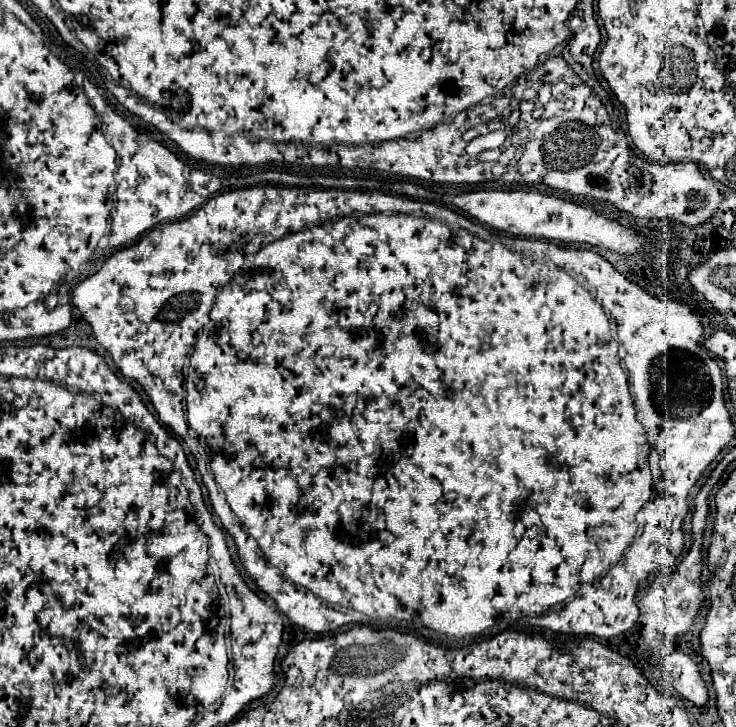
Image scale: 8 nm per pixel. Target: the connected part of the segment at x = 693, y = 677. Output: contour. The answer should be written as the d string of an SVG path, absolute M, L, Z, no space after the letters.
M674 652L666 656L664 660L666 676L672 680L674 688L690 702L694 702L698 708L706 708L708 702L708 690L704 680L700 678L700 670L696 662L686 656L684 652Z

